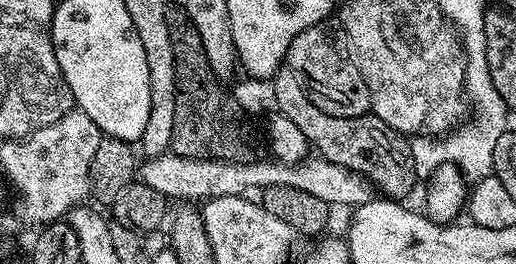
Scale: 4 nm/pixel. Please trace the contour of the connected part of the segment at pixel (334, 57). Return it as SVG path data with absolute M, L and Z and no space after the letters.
M328 21L315 24L311 28L303 28L295 40L291 40L291 48L285 54L288 69L301 77L301 83L312 95L313 103L323 112L340 118L354 118L370 113L369 89L355 68L355 60L349 51L349 37L340 25L329 26Z

